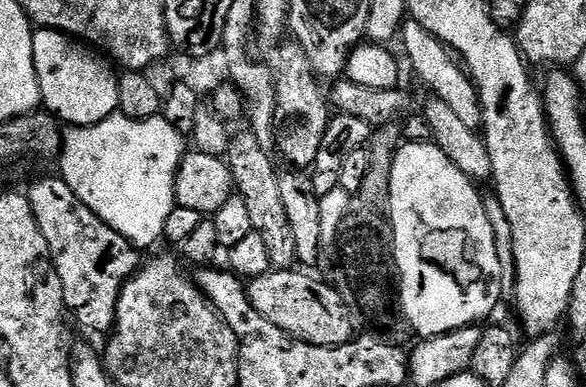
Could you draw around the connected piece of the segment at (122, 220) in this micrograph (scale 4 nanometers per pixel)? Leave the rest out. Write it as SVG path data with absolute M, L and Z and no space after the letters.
M118 112L94 126L69 126L61 139L59 178L67 183L75 196L79 196L79 200L83 200L83 204L87 204L87 208L91 208L91 212L95 212L95 216L99 216L99 220L122 234L132 246L153 246L162 241L167 216L171 216L173 207L177 205L175 180L179 164L187 153L185 142L187 146L186 135L171 128L164 116L131 120Z

